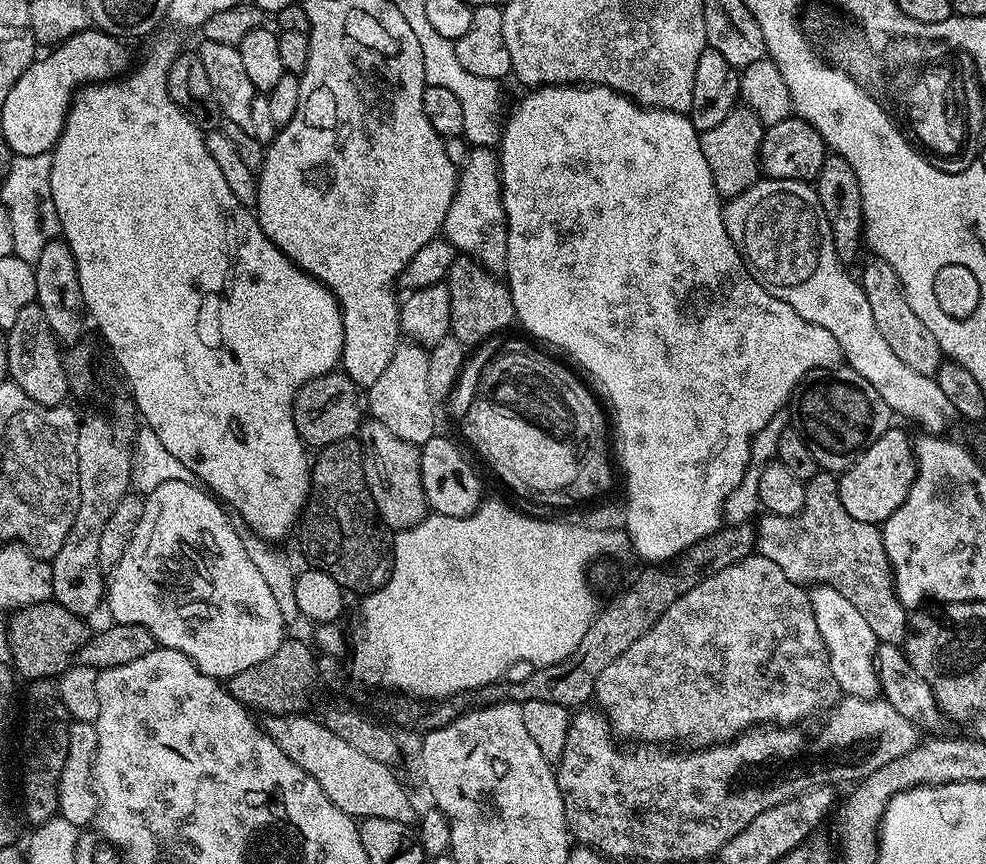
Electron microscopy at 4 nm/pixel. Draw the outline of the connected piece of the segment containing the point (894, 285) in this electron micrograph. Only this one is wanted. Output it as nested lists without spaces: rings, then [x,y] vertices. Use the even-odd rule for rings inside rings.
[[[872,258],[869,261],[869,264],[858,272],[858,279],[866,299],[870,301],[870,311],[874,313],[874,322],[882,333],[882,338],[886,338],[890,350],[894,350],[894,354],[902,362],[906,362],[910,370],[923,376],[935,377],[940,368],[942,353],[934,334],[930,334],[930,330],[926,330],[926,325],[920,321],[918,314],[910,310],[910,302],[906,302],[906,294],[902,290],[896,271],[885,260]]]

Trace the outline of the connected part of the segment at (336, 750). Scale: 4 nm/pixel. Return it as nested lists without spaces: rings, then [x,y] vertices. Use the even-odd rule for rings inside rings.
[[[309,714],[291,716],[271,716],[263,721],[262,727],[268,737],[276,743],[302,770],[306,770],[326,790],[326,798],[353,818],[386,818],[394,822],[411,825],[418,812],[412,809],[412,800],[404,789],[404,784],[395,776],[393,769],[382,762],[374,762],[367,754],[362,754],[355,746],[338,738],[319,719]]]

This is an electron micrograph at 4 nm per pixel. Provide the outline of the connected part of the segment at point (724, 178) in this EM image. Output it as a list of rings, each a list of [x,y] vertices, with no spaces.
[[[737,106],[722,118],[722,122],[718,122],[718,126],[700,133],[702,154],[706,154],[706,162],[710,162],[710,174],[714,174],[714,186],[721,198],[742,194],[761,179],[760,147],[765,127],[754,110]]]

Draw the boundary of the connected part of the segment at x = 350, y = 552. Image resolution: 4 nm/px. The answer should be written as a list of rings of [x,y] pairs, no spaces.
[[[359,439],[330,442],[315,453],[310,464],[312,489],[298,524],[300,548],[307,563],[334,578],[349,593],[376,592],[392,572],[392,529],[387,528],[374,506],[364,469]]]

